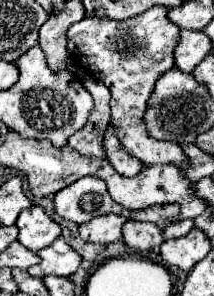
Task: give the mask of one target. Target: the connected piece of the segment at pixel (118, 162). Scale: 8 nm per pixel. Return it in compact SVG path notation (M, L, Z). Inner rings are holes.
M110 124L108 130L106 130L106 134L104 134L104 150L106 150L108 162L110 162L110 164L116 168L116 172L122 174L122 176L134 176L134 174L138 174L138 172L142 170L142 166L144 166L138 158L130 156L126 150L122 150L122 144L120 144L120 140L118 140L118 136L116 136L114 124Z

